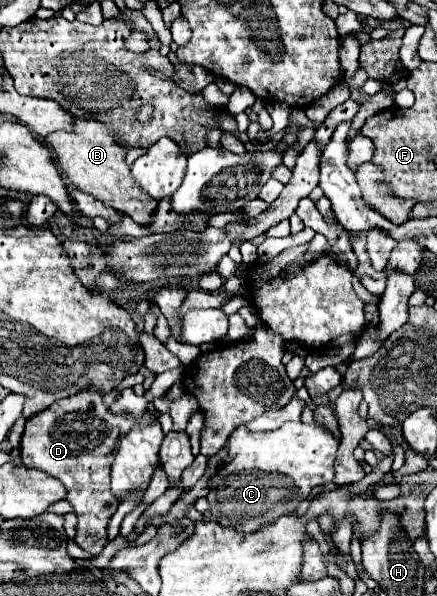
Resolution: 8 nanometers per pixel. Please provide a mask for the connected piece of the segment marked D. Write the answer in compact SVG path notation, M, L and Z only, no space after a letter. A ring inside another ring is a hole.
M82 390L70 398L62 398L26 420L20 458L26 466L40 468L66 486L66 500L74 506L78 516L76 544L92 556L98 556L108 544L106 526L118 508L118 500L110 492L110 466L114 448L112 440L116 438L112 430L106 430L106 426L94 424L128 426L138 420L140 418L134 418L130 414L110 414L110 408L104 404L102 392L98 390Z

